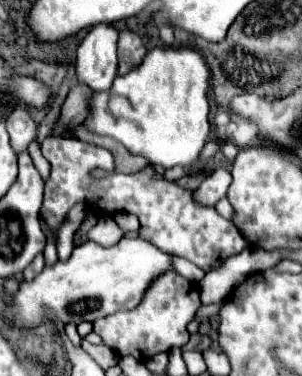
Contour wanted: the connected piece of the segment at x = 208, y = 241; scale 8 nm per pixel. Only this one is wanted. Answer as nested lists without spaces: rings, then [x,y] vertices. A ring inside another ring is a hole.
[[[64,135],[46,137],[42,141],[42,155],[52,165],[52,173],[44,187],[44,205],[42,205],[44,221],[50,225],[52,231],[60,227],[68,209],[76,201],[88,201],[92,207],[104,213],[136,215],[140,219],[140,231],[138,231],[140,237],[152,241],[152,245],[164,249],[164,253],[172,253],[192,261],[202,271],[216,269],[216,265],[222,265],[228,257],[248,247],[236,225],[224,219],[214,207],[196,205],[192,193],[176,183],[152,179],[154,175],[152,165],[132,175],[116,173],[110,151],[96,145],[88,145],[76,137],[64,137]],[[94,169],[108,171],[108,177],[94,179],[92,177]]]

